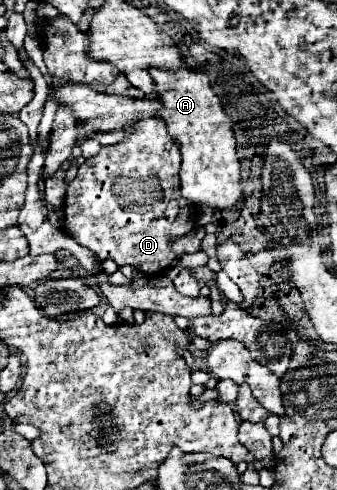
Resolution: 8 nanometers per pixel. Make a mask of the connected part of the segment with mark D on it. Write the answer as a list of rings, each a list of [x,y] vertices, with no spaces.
[[[139,115],[135,119],[135,133],[131,133],[131,137],[125,137],[115,145],[103,147],[95,157],[87,159],[79,167],[77,177],[67,185],[63,221],[65,233],[73,237],[79,245],[91,249],[99,257],[99,261],[113,259],[117,265],[139,267],[143,275],[161,275],[175,259],[175,253],[169,249],[169,239],[181,237],[197,227],[197,213],[187,201],[183,201],[183,205],[179,207],[179,215],[175,221],[167,221],[163,217],[165,205],[171,199],[183,199],[179,195],[179,167],[181,155],[175,141],[167,133],[165,121],[161,117]]]

